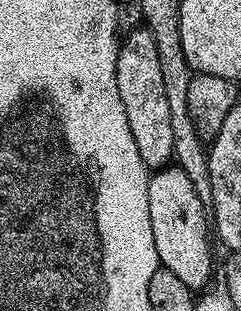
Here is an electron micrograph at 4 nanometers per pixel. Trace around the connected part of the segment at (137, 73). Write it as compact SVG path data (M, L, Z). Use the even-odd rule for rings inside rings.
M138 27L138 31L121 39L117 48L119 97L123 97L127 125L131 125L139 157L143 157L146 167L160 169L173 159L175 141L171 134L171 109L167 105L167 89L163 85L163 68L159 65L159 48L155 46L155 37L151 37L148 27Z

